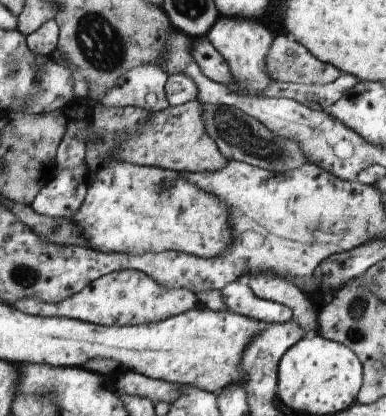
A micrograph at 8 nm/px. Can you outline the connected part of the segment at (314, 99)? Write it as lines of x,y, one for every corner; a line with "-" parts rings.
345,73
328,85
304,85
301,83
284,83
275,80
264,91
263,96
287,97
311,107
313,110
328,111
341,97
357,84
358,78

